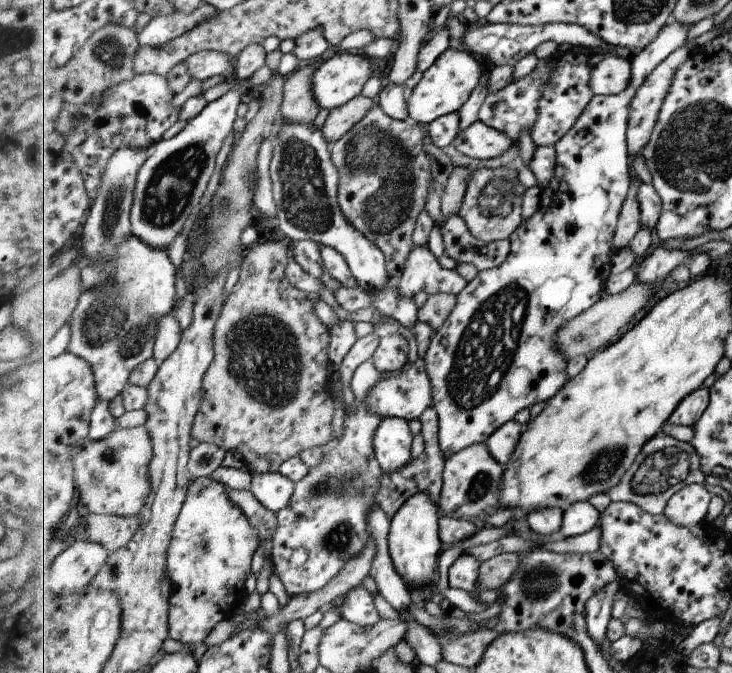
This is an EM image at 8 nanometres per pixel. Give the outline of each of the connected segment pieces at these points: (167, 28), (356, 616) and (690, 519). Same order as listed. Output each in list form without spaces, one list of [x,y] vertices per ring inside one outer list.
[[[203,2],[195,12],[185,14],[185,12],[174,12],[166,16],[152,18],[142,31],[138,34],[142,46],[161,46],[169,44],[183,34],[195,30],[197,24],[213,20],[219,14],[219,9],[215,6]]]
[[[362,585],[353,588],[339,602],[338,612],[344,619],[357,623],[359,626],[373,626],[381,620],[371,592]]]
[[[690,482],[671,498],[664,513],[673,524],[693,528],[707,518],[711,500],[713,494],[705,488],[703,482]]]

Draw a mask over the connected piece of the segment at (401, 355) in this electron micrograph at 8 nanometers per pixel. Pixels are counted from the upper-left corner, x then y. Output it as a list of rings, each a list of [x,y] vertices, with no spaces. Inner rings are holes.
[[[389,333],[380,339],[372,355],[373,364],[381,372],[397,372],[407,364],[409,340],[401,333]]]

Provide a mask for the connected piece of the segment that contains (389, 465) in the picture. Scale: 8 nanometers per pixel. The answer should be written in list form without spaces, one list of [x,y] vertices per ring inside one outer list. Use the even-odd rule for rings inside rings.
[[[401,417],[382,418],[374,437],[374,449],[385,473],[397,472],[411,462],[411,442],[413,434],[408,420]]]

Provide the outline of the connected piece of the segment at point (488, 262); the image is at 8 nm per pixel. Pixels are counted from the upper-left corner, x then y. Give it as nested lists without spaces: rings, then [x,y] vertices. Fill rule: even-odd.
[[[460,214],[447,216],[440,232],[446,256],[459,264],[474,264],[480,272],[503,266],[511,252],[509,239],[487,243],[477,238]]]

